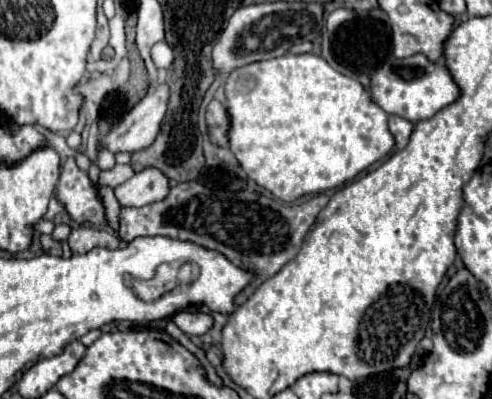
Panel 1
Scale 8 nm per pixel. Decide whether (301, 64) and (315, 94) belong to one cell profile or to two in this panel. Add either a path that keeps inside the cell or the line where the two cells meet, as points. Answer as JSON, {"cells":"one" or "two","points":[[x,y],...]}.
{"cells":"one","points":[[310,79]]}

